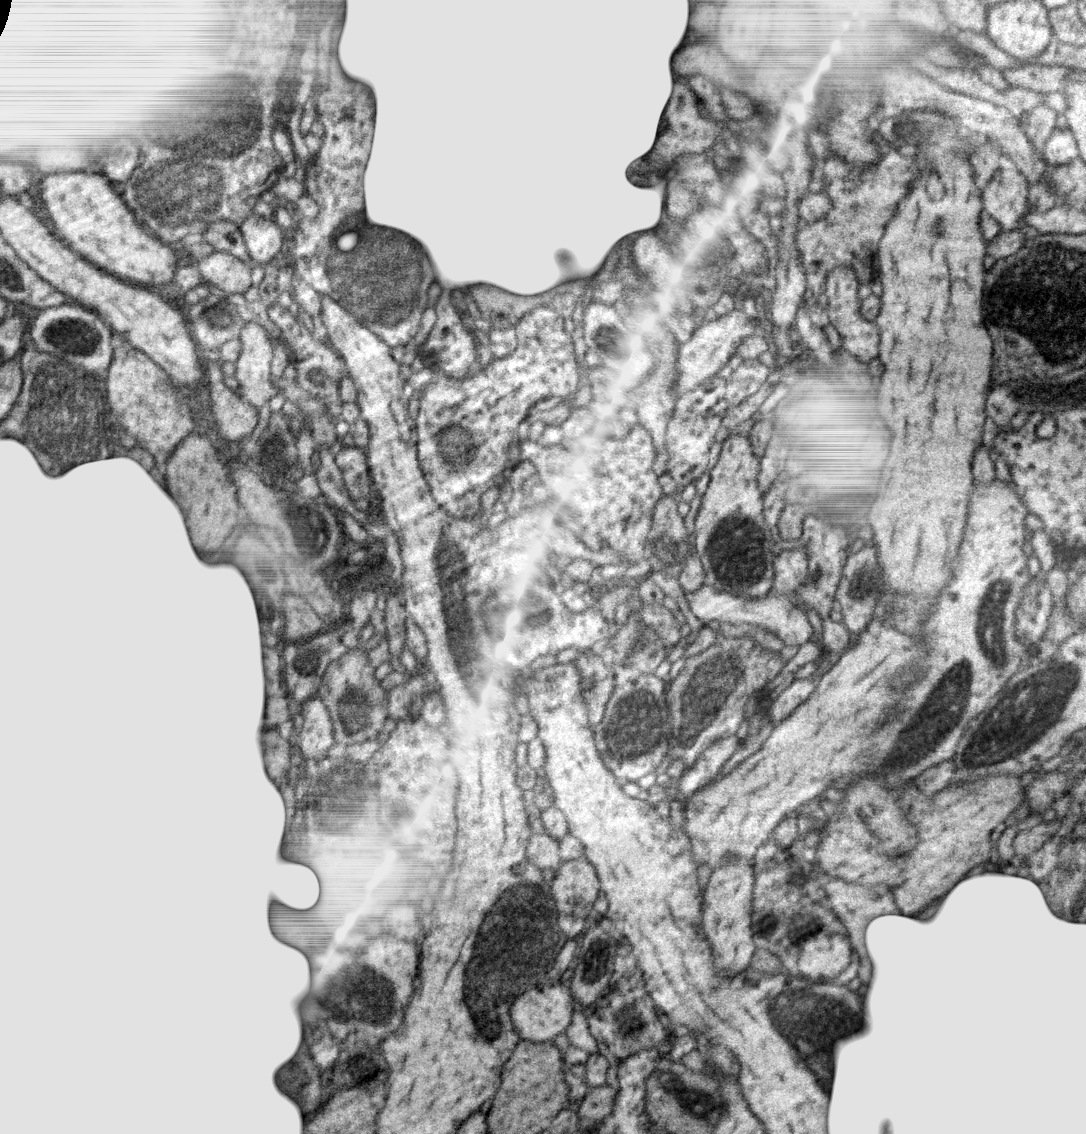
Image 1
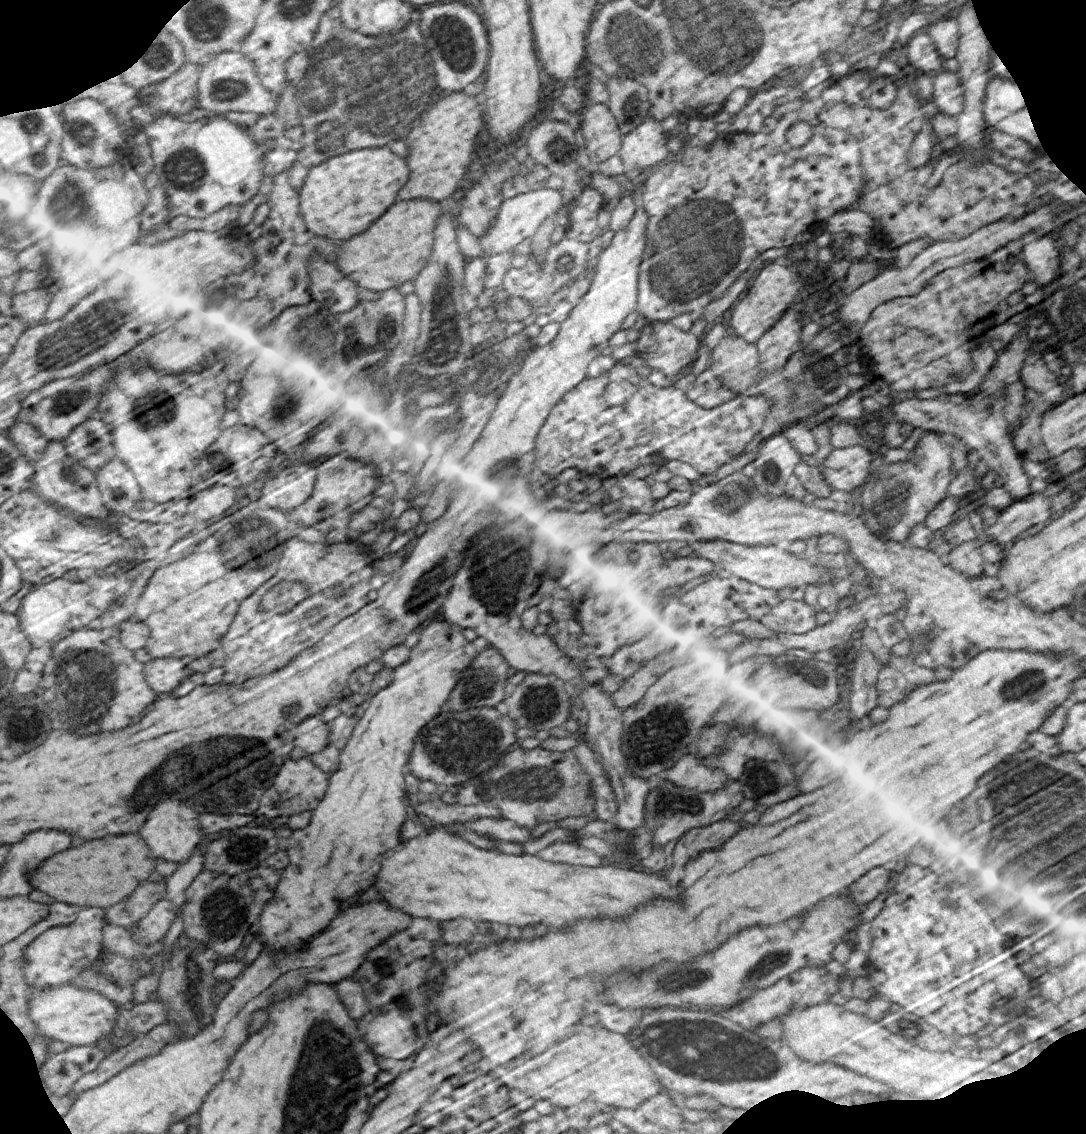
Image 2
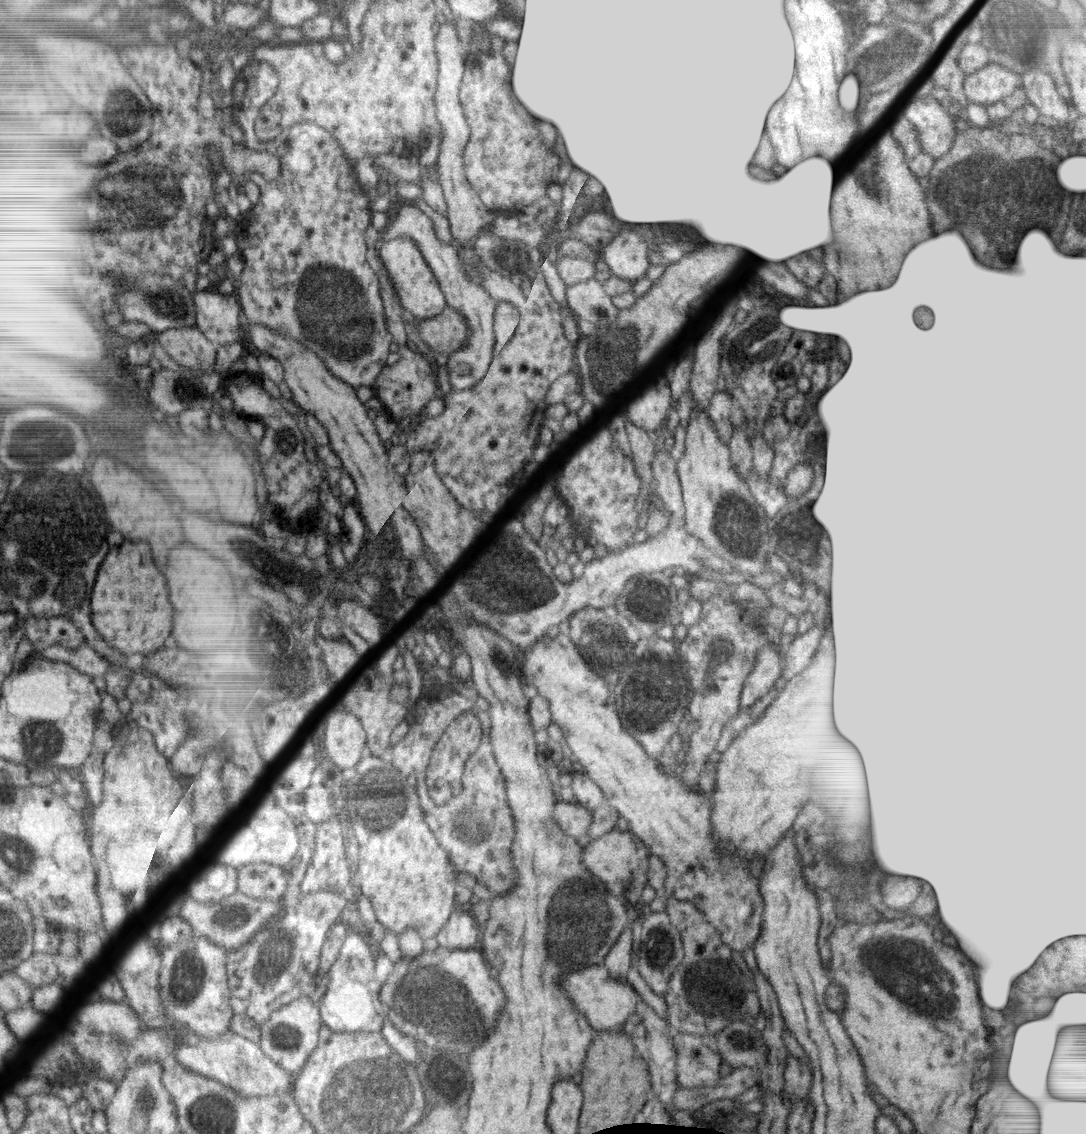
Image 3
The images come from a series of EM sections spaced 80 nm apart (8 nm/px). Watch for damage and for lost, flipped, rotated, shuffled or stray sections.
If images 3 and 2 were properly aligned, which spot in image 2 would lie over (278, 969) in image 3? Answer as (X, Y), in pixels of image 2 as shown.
(44, 539)

